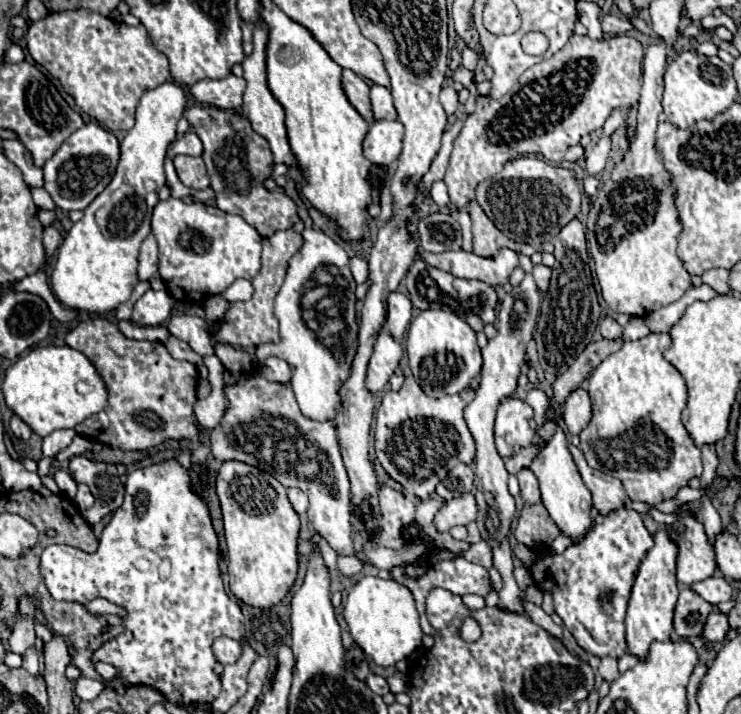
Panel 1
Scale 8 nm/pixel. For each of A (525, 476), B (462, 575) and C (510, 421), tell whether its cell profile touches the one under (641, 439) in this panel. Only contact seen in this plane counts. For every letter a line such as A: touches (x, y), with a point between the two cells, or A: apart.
A: apart
B: apart
C: apart

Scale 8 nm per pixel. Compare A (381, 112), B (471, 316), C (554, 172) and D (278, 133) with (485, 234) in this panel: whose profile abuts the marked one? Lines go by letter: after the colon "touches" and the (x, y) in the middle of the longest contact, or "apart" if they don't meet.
A: apart
B: apart
C: touches (491, 219)
D: apart

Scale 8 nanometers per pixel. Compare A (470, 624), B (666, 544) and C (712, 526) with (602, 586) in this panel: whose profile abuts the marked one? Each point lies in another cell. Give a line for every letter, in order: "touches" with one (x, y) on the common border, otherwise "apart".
A: apart
B: touches (630, 593)
C: apart

